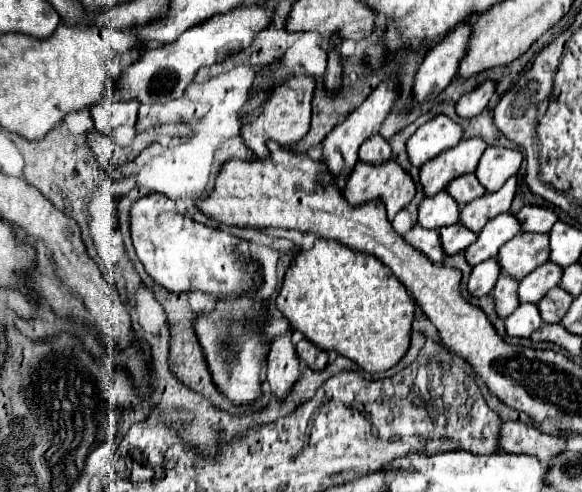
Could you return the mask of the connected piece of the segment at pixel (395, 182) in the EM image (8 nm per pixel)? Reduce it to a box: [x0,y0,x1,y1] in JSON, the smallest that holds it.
[344,160,416,220]

